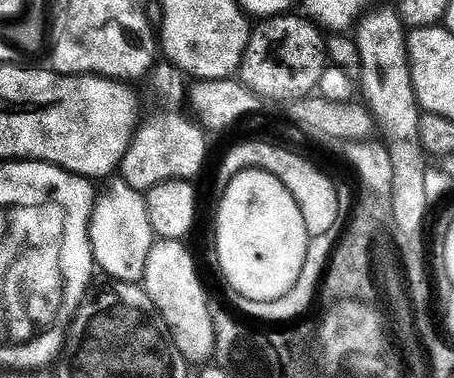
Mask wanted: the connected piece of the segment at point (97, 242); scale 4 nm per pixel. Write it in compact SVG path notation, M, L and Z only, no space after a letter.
M118 179L110 193L97 198L94 218L90 220L90 245L94 249L94 264L118 283L138 283L146 276L148 255L154 249L156 234L148 219L148 207L143 194Z

